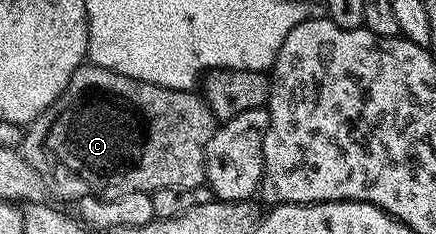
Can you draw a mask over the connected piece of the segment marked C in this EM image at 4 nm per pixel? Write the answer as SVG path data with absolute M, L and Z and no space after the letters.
M84 63L73 71L66 96L73 114L73 144L61 165L81 171L88 195L108 198L162 189L195 191L206 182L205 155L217 122L198 92L166 89Z

